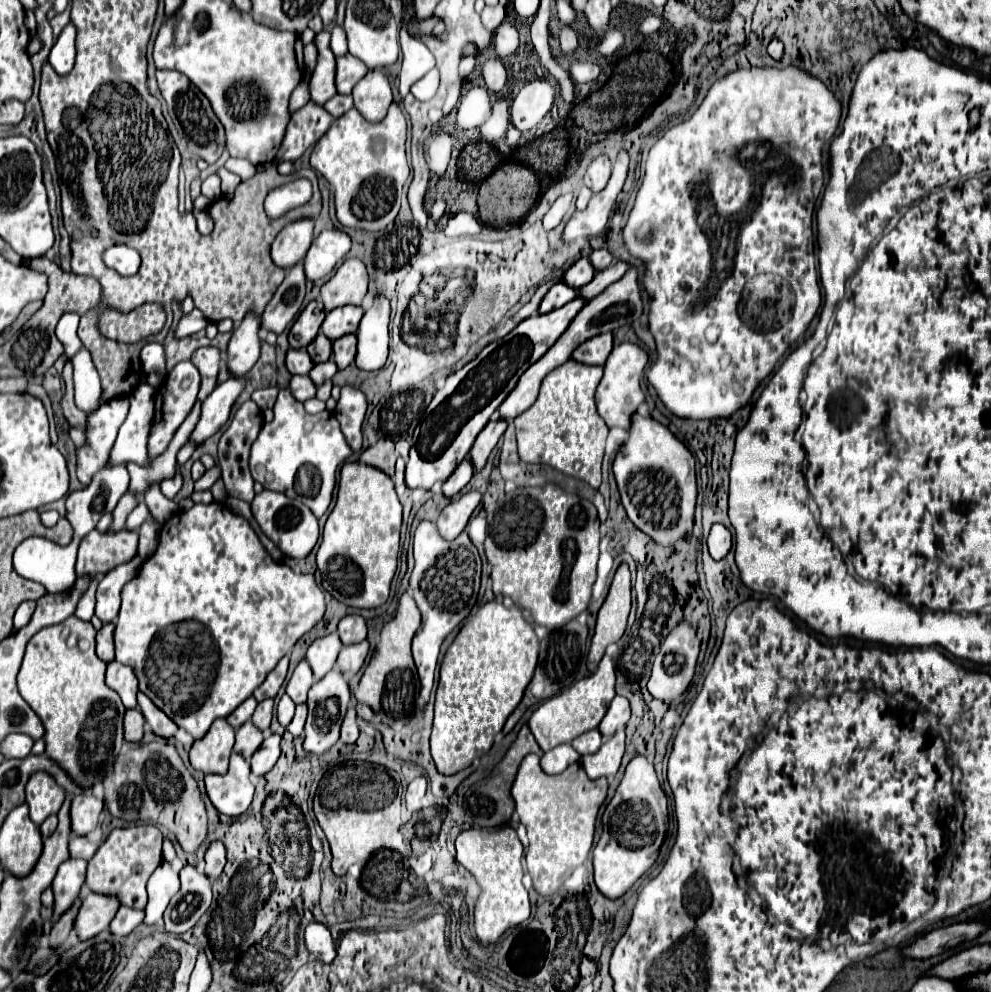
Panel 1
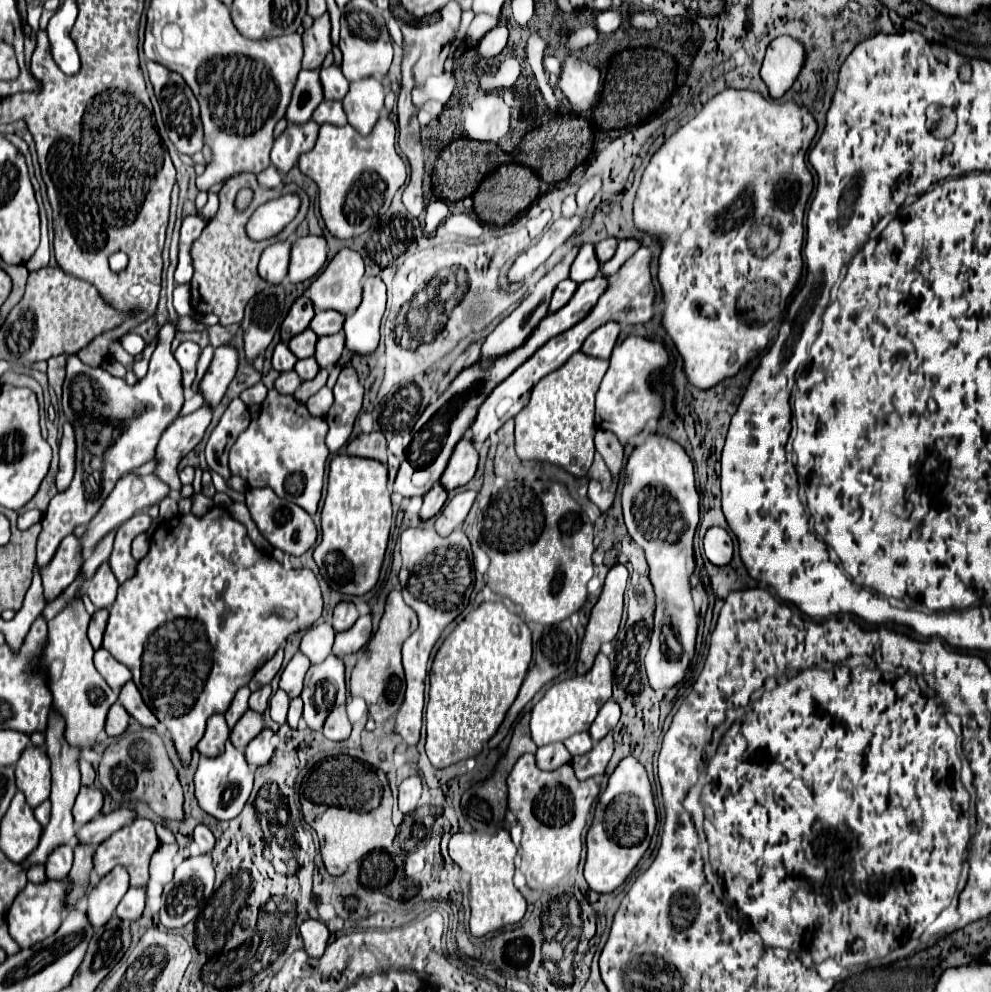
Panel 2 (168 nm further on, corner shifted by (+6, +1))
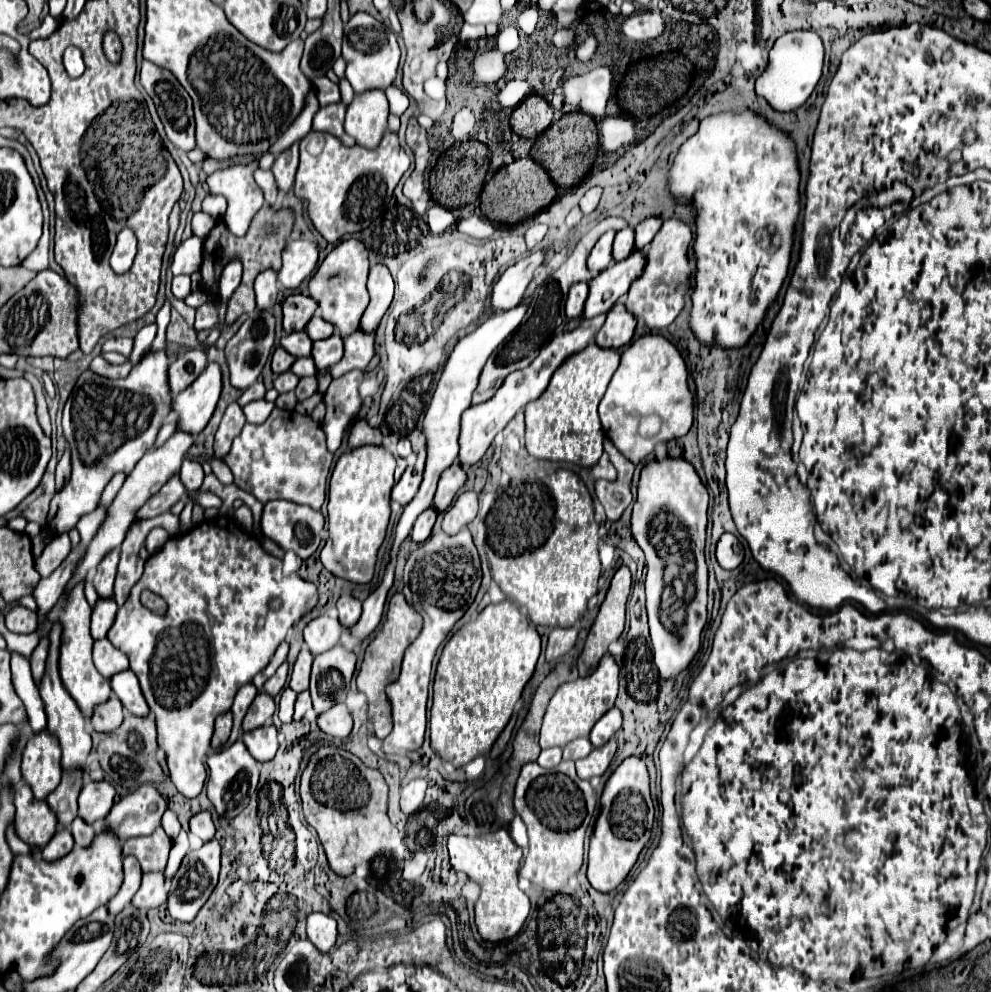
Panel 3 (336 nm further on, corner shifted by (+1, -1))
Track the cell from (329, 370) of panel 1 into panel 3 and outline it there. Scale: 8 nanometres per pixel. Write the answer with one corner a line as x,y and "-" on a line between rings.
300,357
296,359
296,363
292,365
292,371
298,375
298,377
306,377
306,375
316,375
316,365
312,361
312,357

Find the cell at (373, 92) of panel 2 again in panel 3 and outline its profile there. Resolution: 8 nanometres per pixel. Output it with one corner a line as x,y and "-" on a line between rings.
368,89
354,97
346,109
344,129
356,139
358,145
374,149
384,131
388,119
388,99
380,89

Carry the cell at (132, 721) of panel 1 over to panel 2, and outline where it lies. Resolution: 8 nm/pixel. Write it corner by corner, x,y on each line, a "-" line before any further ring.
117,701
111,705
109,713
107,713
107,721
105,721
105,733
109,737
117,737
127,729
127,719
129,713
123,709
123,705

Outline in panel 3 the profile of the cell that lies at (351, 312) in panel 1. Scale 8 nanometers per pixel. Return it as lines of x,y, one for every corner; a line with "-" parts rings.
312,317
310,323
306,325
306,331
308,331
308,335
310,335
312,341
326,339
326,337
334,335
334,327
328,321
324,321
322,317

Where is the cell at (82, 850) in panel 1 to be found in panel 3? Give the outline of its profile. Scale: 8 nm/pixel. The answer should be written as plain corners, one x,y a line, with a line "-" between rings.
140,785
134,793
116,803
104,819
104,829
118,835
120,843
132,837
150,835
166,811
162,795
152,785

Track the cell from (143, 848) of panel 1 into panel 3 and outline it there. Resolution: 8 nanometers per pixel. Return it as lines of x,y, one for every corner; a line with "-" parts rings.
156,829
156,833
146,835
146,837
134,837
128,839
122,847
122,857
134,855
140,861
142,873
152,873
156,869
164,871
168,851
170,851
172,841
164,833
164,829

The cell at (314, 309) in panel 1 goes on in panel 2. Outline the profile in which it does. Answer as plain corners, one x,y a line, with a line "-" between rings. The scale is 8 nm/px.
305,295
295,299
289,313
287,313
287,317
283,319
281,339
287,343
287,339
297,335
299,331
305,331
309,327
311,319
313,319
313,303

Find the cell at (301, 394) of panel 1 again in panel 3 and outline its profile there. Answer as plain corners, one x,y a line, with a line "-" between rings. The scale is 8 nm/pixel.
286,371
286,373
280,373
274,377
274,389
278,393
288,393
288,391
294,391
296,385
298,385
298,377
292,373
292,371

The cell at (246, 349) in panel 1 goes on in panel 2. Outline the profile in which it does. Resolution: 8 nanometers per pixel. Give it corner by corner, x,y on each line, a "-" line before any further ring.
231,345
215,349
213,361
199,383
199,393
203,395
205,405
215,407
223,399
227,385
235,377
235,371
237,371
237,351

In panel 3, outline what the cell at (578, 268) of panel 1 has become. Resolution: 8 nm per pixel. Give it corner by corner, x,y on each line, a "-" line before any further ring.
606,231
594,245
592,253
588,255
588,271
592,271
594,275
602,273
610,261
612,261
612,241
614,241
614,233
616,231

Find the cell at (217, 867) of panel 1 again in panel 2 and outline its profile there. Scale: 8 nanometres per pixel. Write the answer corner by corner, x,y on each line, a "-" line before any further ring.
197,825
195,831
193,831
193,841
190,848
193,848
193,851
195,851
197,855
201,855
211,853
213,845
215,845
215,837
213,837
213,833
209,831
209,827

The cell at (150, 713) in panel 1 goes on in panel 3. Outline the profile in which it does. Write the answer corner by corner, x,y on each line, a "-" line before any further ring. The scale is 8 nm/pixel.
130,669
114,675
110,683
112,683
112,691
116,693
116,697
122,701
122,705
130,713
134,713
138,717
146,717
150,713
148,703
146,703
142,691
140,691
138,679
136,679
136,675

